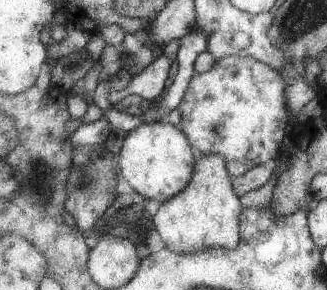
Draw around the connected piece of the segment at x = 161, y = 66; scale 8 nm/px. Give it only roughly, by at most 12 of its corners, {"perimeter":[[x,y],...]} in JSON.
{"perimeter":[[160,54],[125,89],[111,90],[114,106],[130,95],[148,101],[165,90],[172,60]]}

